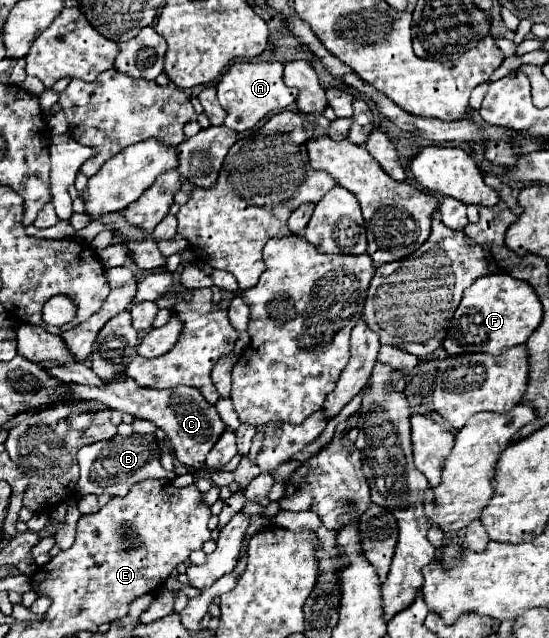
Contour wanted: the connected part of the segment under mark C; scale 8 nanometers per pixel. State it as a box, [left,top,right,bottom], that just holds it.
[72,377,226,469]

